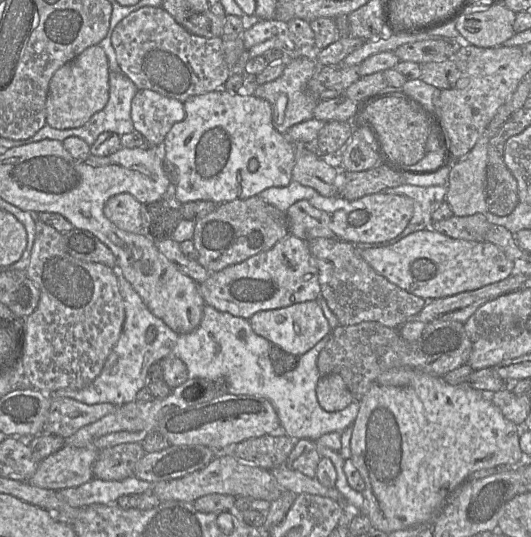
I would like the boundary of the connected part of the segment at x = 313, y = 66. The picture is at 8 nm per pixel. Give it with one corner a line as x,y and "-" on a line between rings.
303,56
293,60
286,59
286,66
282,75
272,82
259,85
254,91
254,96
270,103
273,125
279,133
285,135
294,125
313,118
313,112
318,102
307,96
305,88
318,68
319,66
313,56

